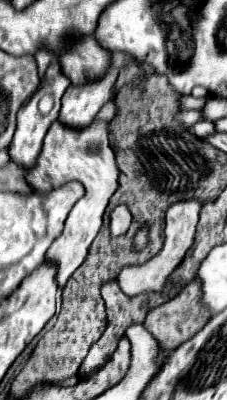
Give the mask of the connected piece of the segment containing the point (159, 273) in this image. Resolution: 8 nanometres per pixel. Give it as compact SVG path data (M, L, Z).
M186 200L178 202L168 208L166 212L166 228L164 228L164 248L160 254L156 254L152 260L148 260L142 266L126 266L120 276L118 284L126 296L138 296L144 292L160 292L168 280L168 276L178 268L186 252L190 250L196 234L196 224L200 218L200 202L198 200Z

